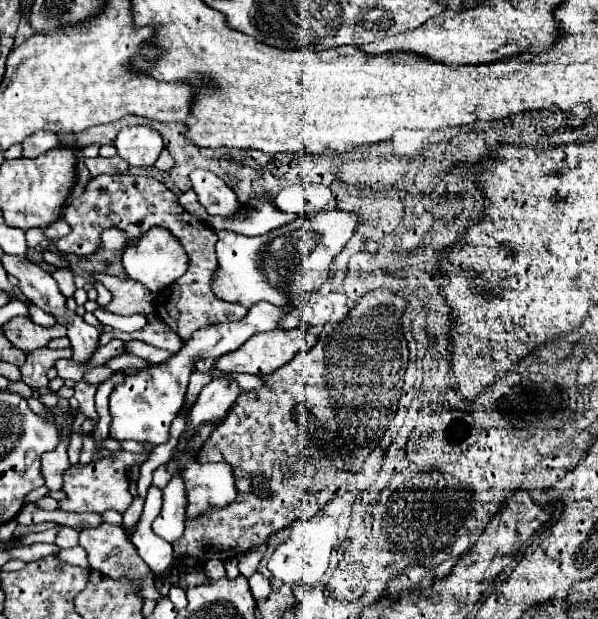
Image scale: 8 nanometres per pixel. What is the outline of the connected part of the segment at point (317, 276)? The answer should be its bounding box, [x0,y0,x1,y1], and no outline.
[211,211,359,307]

